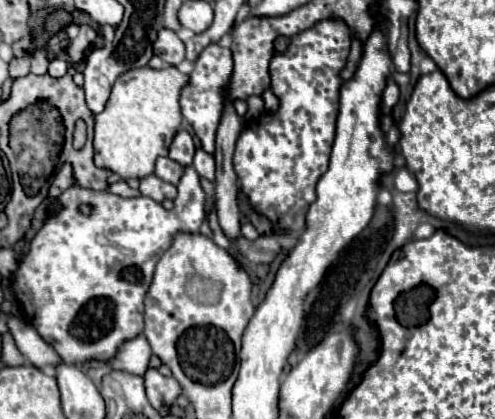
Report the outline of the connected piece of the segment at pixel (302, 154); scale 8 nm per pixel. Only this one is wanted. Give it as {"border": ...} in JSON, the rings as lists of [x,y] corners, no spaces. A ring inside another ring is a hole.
{"border":[[[338,18],[322,20],[318,26],[292,36],[288,48],[284,52],[274,50],[270,60],[270,88],[279,99],[278,110],[266,112],[256,126],[244,128],[236,140],[232,162],[242,192],[258,214],[264,212],[274,222],[272,226],[278,232],[302,232],[302,226],[306,226],[306,210],[314,202],[314,186],[326,172],[334,142],[340,72],[348,54],[350,30]]]}

